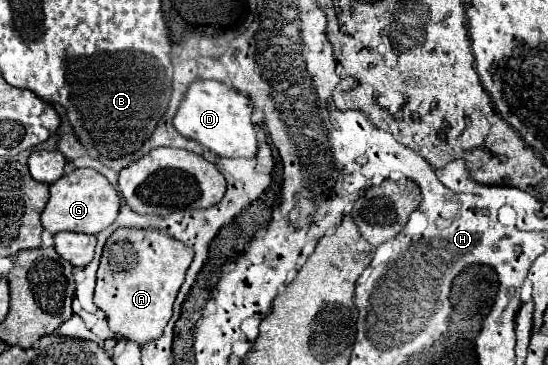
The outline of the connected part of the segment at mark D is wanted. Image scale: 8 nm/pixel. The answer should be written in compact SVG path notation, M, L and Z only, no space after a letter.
M195 81L179 105L173 117L173 125L181 135L199 141L205 149L219 157L253 159L257 155L257 135L251 123L249 97L237 93L235 89L229 89L225 83Z

